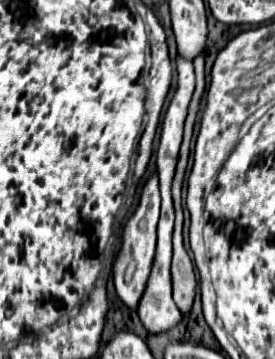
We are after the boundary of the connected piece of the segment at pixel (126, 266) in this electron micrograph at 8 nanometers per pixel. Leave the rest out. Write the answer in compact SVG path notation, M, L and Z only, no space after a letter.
M152 173L140 193L140 201L132 217L124 223L122 227L122 245L116 255L112 273L114 273L114 287L118 297L130 307L138 307L138 297L142 297L142 289L146 287L146 277L150 275L150 265L154 259L154 249L156 249L156 223L160 215L160 191L158 191L158 175Z

